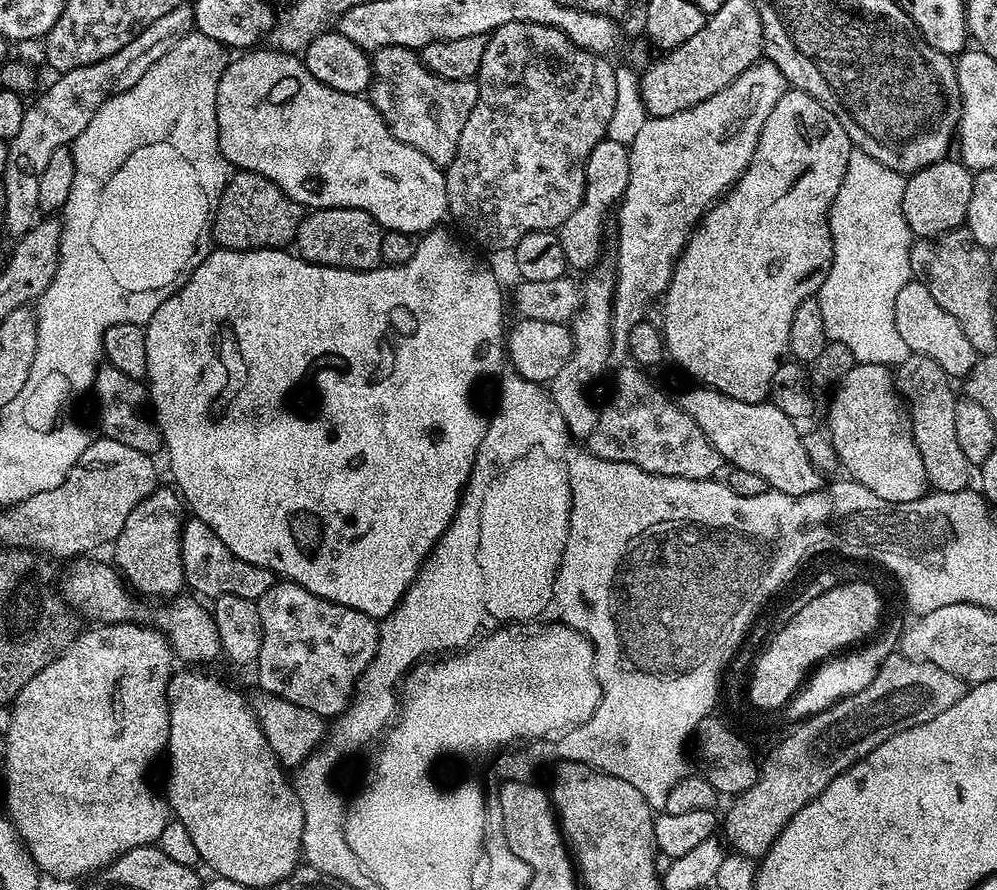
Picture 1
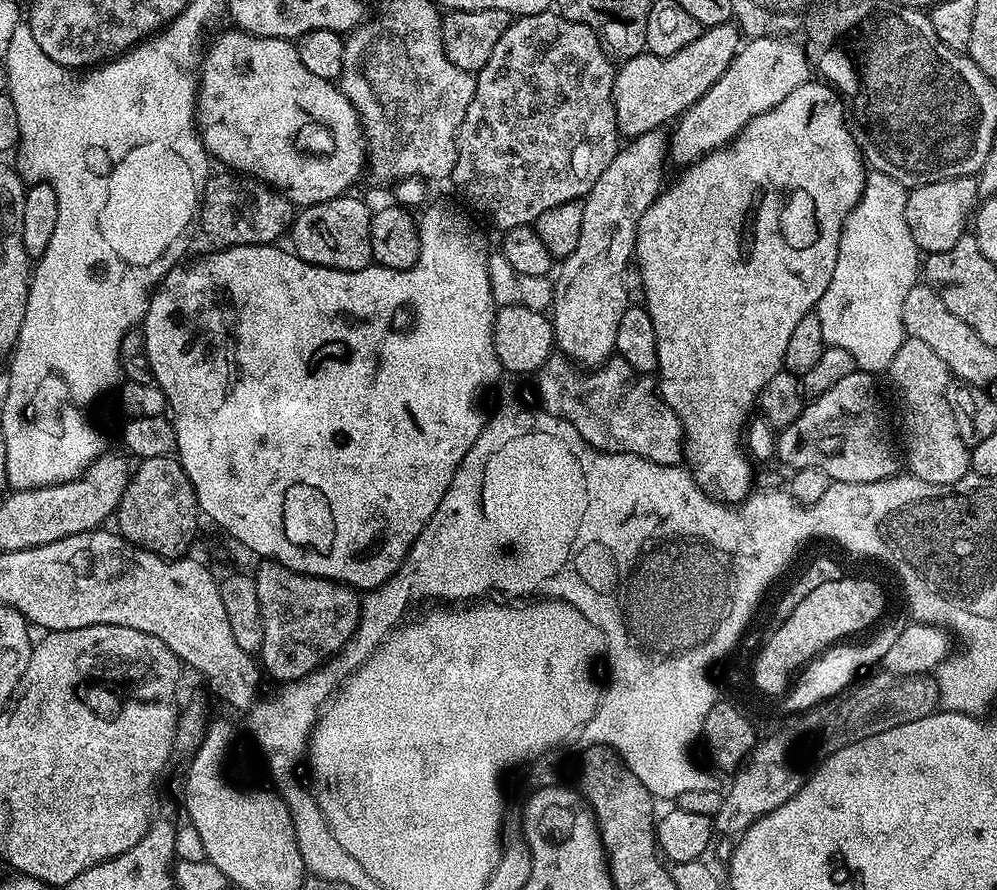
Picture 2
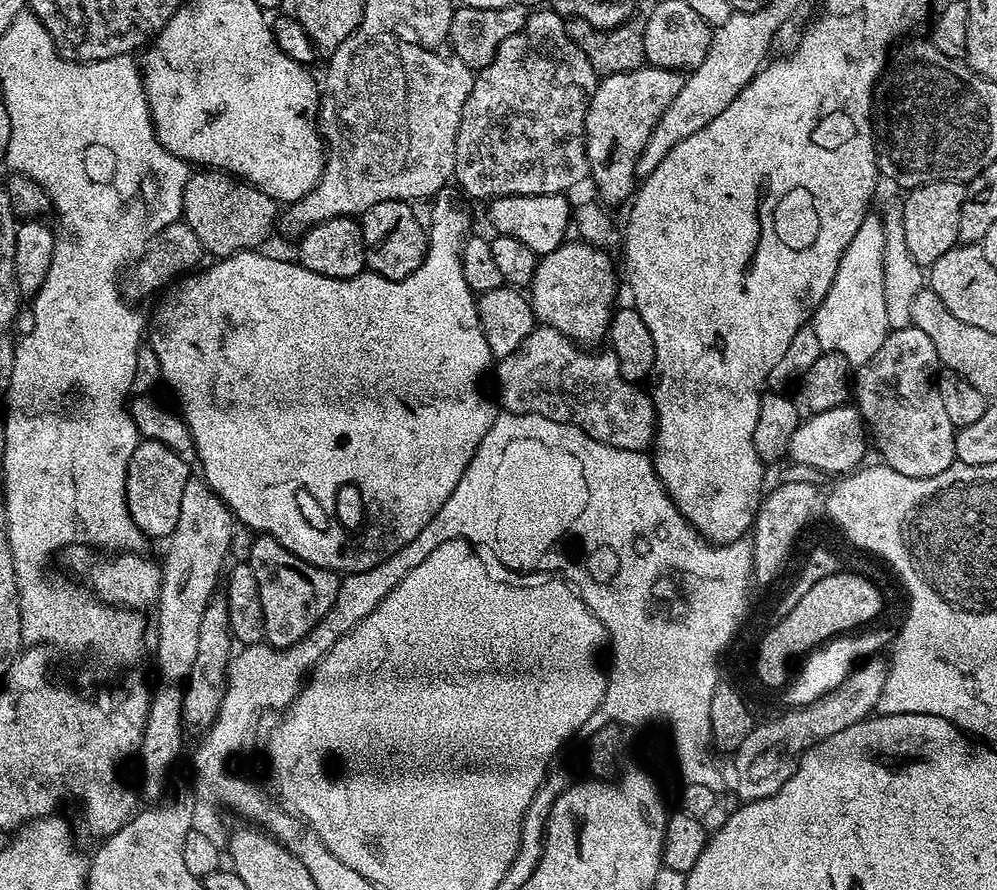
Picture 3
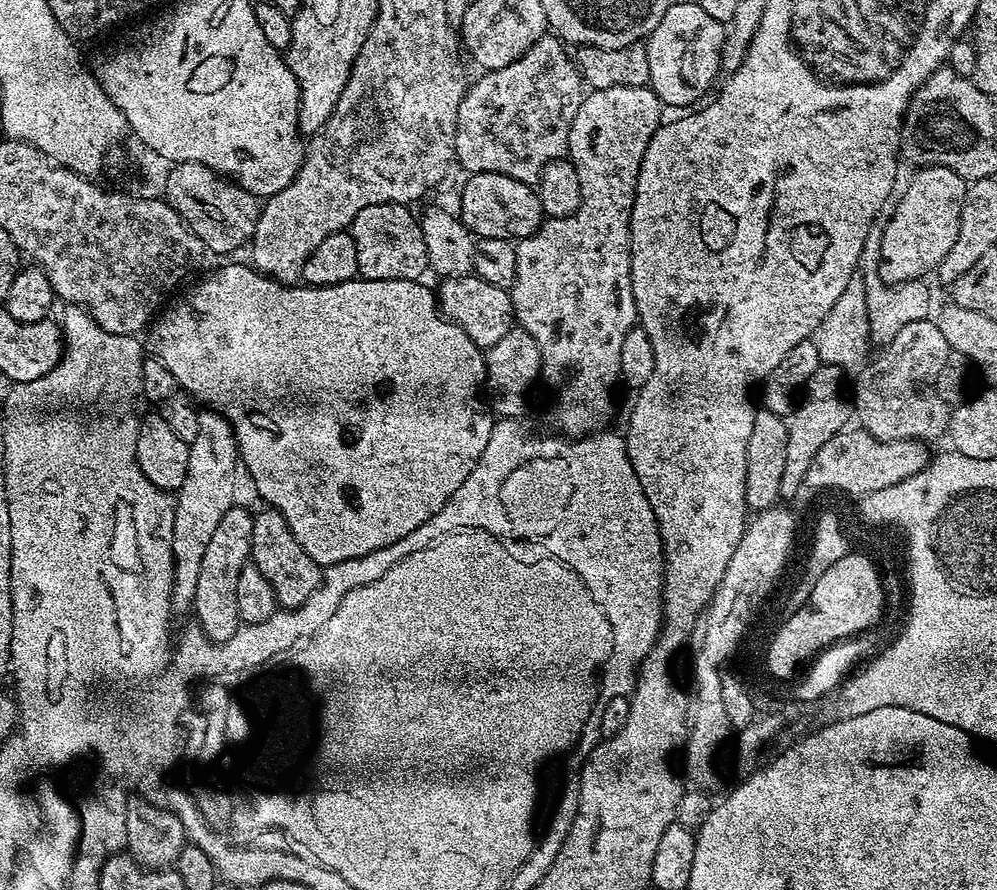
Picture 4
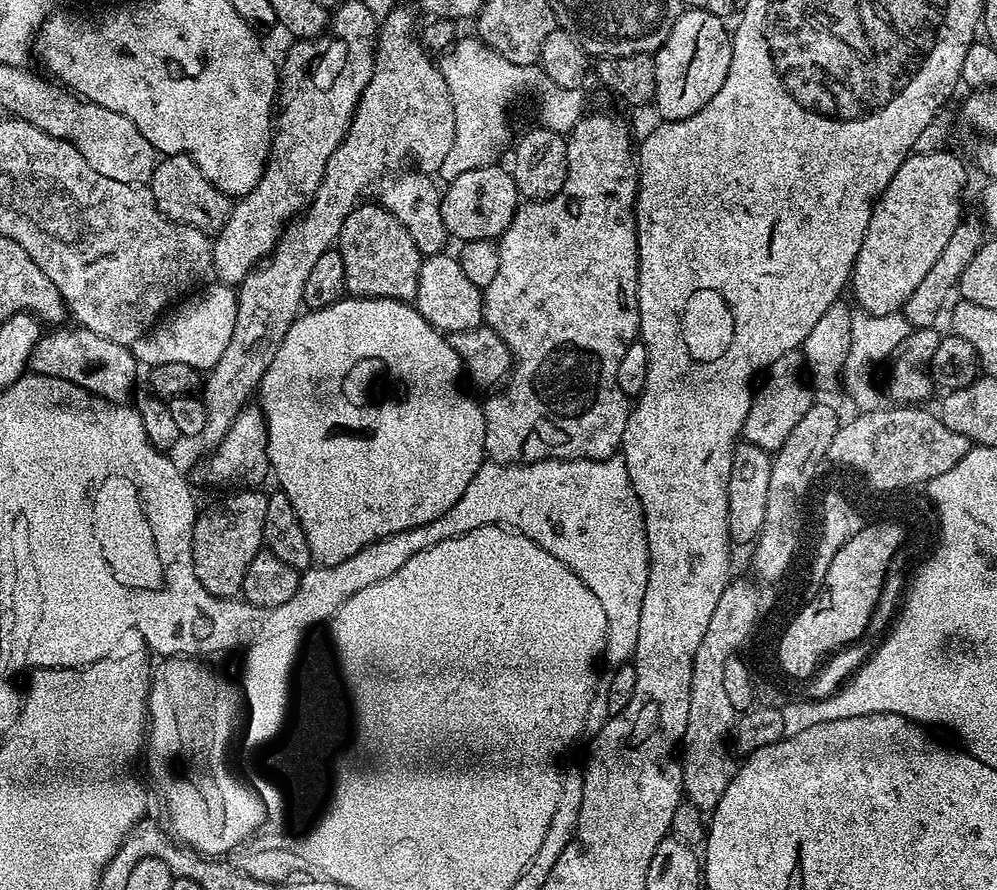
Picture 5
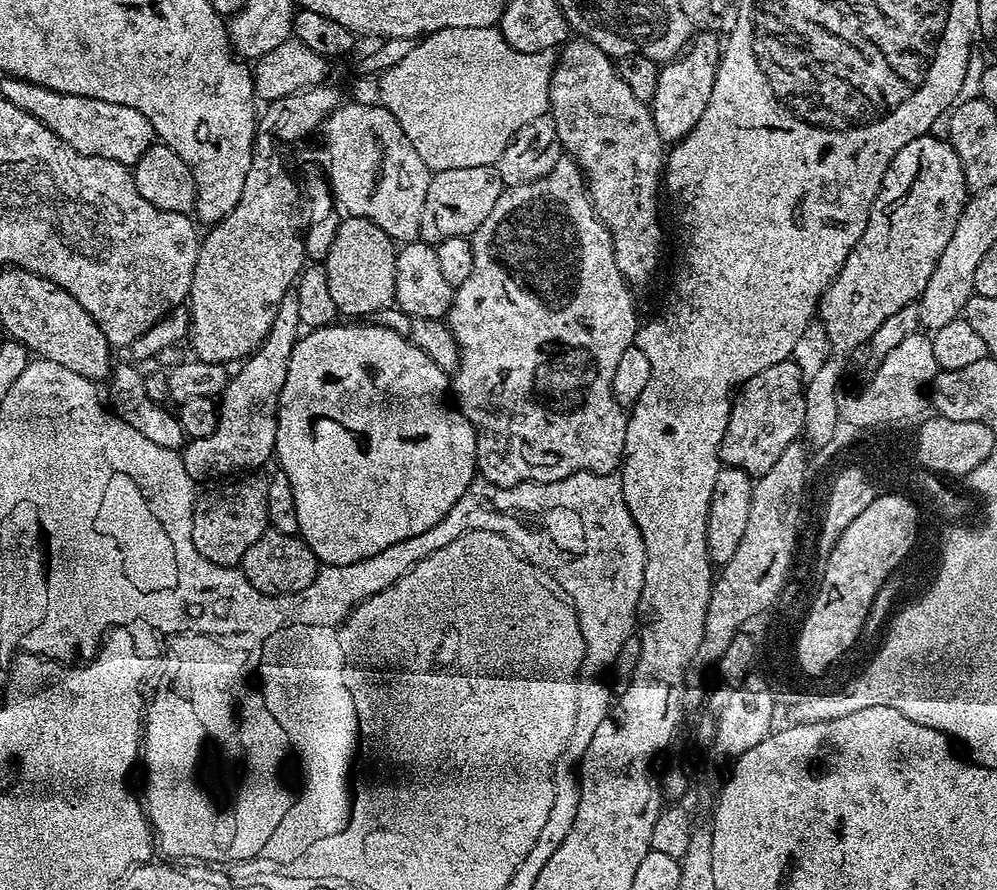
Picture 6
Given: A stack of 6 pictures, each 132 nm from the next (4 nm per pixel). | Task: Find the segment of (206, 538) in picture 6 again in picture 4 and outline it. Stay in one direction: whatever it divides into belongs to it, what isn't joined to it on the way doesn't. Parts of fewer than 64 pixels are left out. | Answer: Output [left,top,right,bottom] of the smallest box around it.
[191,506,254,642]

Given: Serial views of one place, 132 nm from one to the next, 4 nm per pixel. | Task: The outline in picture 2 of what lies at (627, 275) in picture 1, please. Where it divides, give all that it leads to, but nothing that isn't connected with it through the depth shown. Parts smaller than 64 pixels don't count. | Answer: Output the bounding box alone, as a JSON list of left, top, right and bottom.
[668,36,810,166]

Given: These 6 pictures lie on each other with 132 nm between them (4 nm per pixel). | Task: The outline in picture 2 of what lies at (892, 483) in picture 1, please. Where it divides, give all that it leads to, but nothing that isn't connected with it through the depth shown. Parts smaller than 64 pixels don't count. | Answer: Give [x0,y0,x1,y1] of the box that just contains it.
[776,370,900,484]

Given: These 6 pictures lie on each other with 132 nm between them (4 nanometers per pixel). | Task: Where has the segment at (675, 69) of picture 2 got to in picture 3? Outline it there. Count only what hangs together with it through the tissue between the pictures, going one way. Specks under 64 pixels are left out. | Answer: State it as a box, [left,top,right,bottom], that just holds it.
[584,66,685,205]

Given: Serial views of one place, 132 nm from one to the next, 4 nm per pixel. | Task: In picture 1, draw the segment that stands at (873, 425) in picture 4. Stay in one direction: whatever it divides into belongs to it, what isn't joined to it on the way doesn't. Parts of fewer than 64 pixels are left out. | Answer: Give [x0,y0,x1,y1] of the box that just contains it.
[895,354,974,492]

